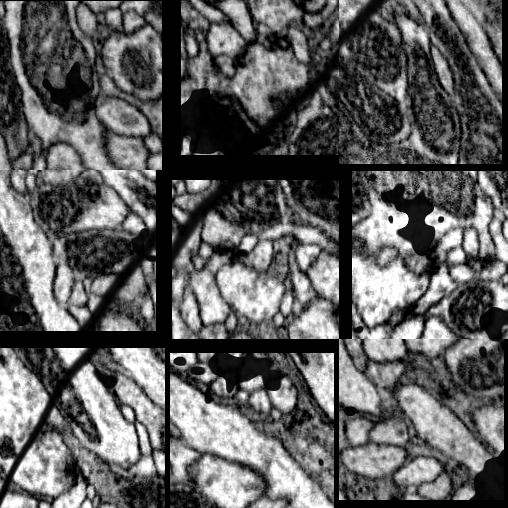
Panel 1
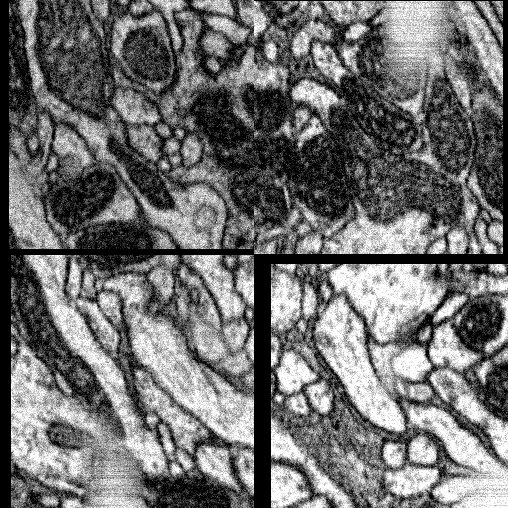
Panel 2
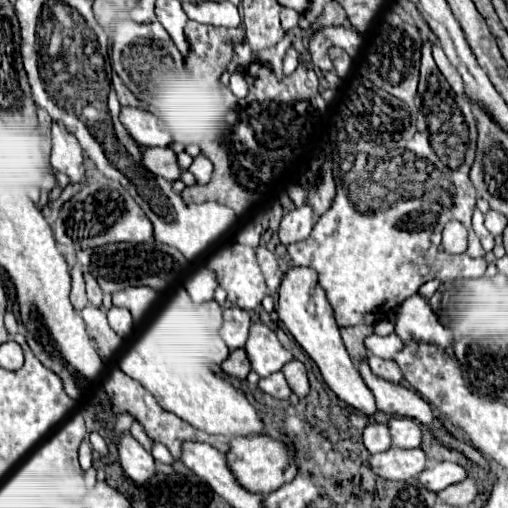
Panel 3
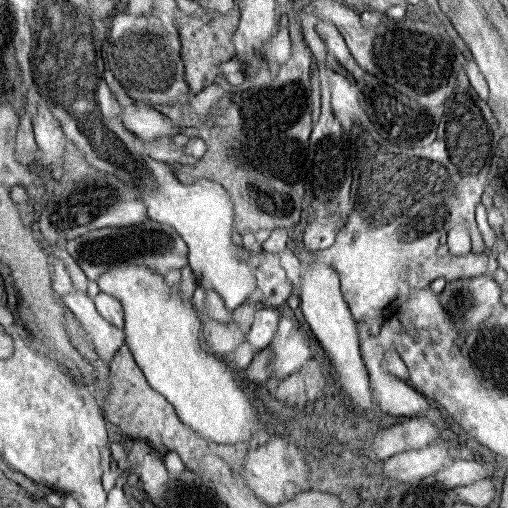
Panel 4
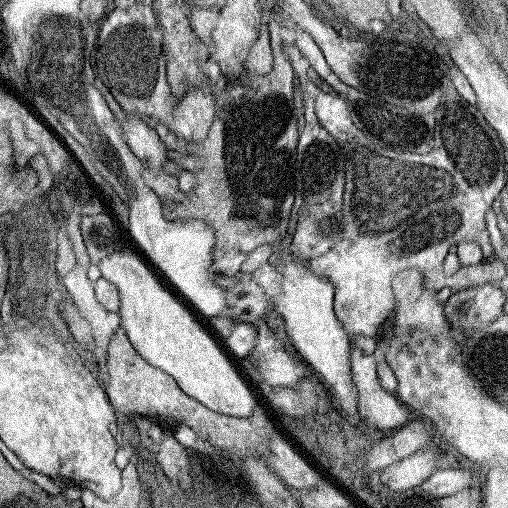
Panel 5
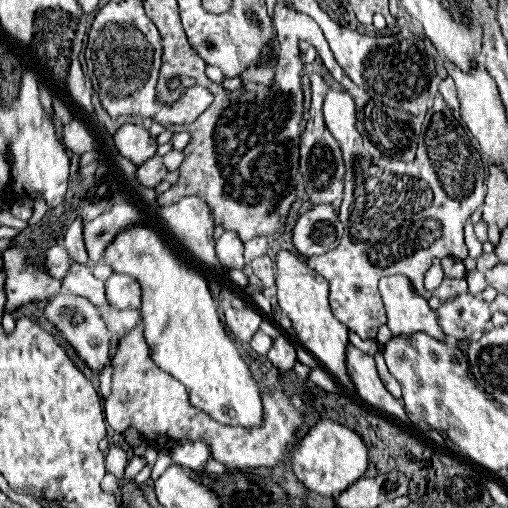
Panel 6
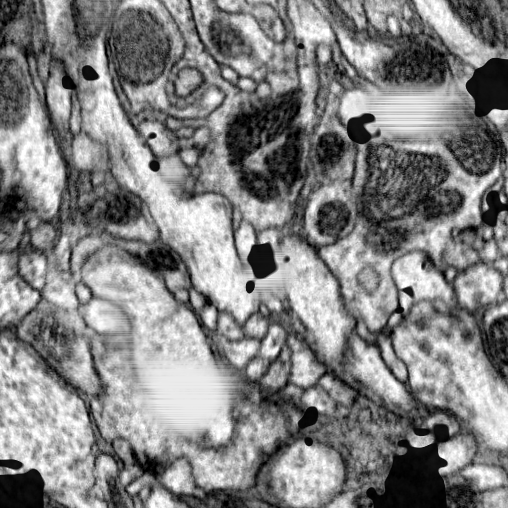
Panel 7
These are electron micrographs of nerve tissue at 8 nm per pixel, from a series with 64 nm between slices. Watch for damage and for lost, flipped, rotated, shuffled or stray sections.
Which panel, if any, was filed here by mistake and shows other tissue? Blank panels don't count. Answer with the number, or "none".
none

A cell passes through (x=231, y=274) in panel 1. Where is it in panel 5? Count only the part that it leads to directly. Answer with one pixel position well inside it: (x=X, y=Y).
(x=245, y=296)

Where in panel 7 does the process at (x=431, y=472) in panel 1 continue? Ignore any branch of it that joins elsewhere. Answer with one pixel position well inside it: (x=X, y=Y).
(x=487, y=478)

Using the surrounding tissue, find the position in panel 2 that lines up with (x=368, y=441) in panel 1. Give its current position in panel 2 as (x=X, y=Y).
(x=396, y=463)

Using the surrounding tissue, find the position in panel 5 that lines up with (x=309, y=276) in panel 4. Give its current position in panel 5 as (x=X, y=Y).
(x=295, y=291)

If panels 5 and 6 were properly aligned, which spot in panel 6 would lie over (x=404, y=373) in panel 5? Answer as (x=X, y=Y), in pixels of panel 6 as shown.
(x=407, y=382)

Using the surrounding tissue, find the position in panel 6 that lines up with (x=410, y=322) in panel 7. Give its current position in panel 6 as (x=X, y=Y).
(x=399, y=339)

